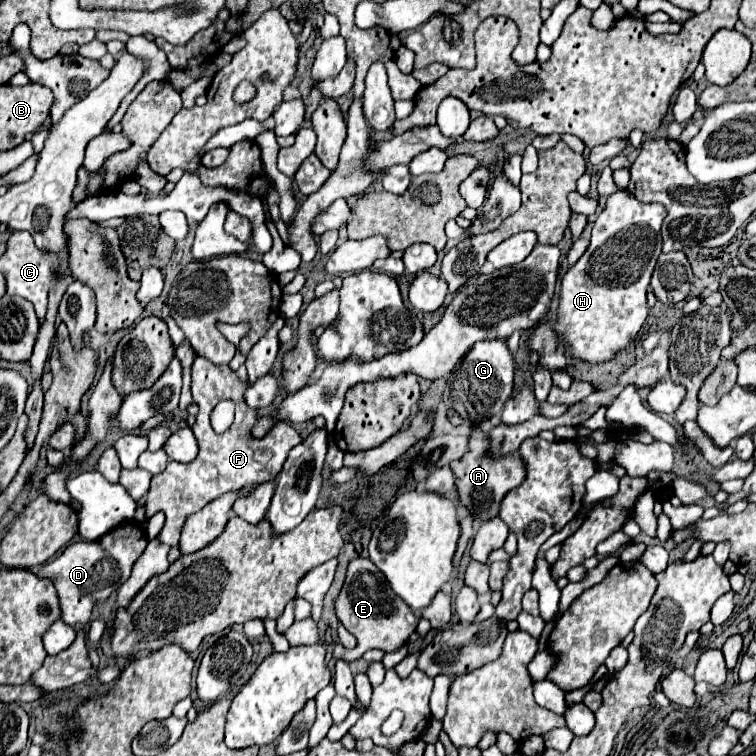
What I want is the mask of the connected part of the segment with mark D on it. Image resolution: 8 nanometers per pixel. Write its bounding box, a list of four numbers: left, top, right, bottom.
[37,522,147,630]

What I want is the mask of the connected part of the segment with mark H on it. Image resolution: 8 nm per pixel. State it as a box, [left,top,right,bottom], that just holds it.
[555,190,667,364]

